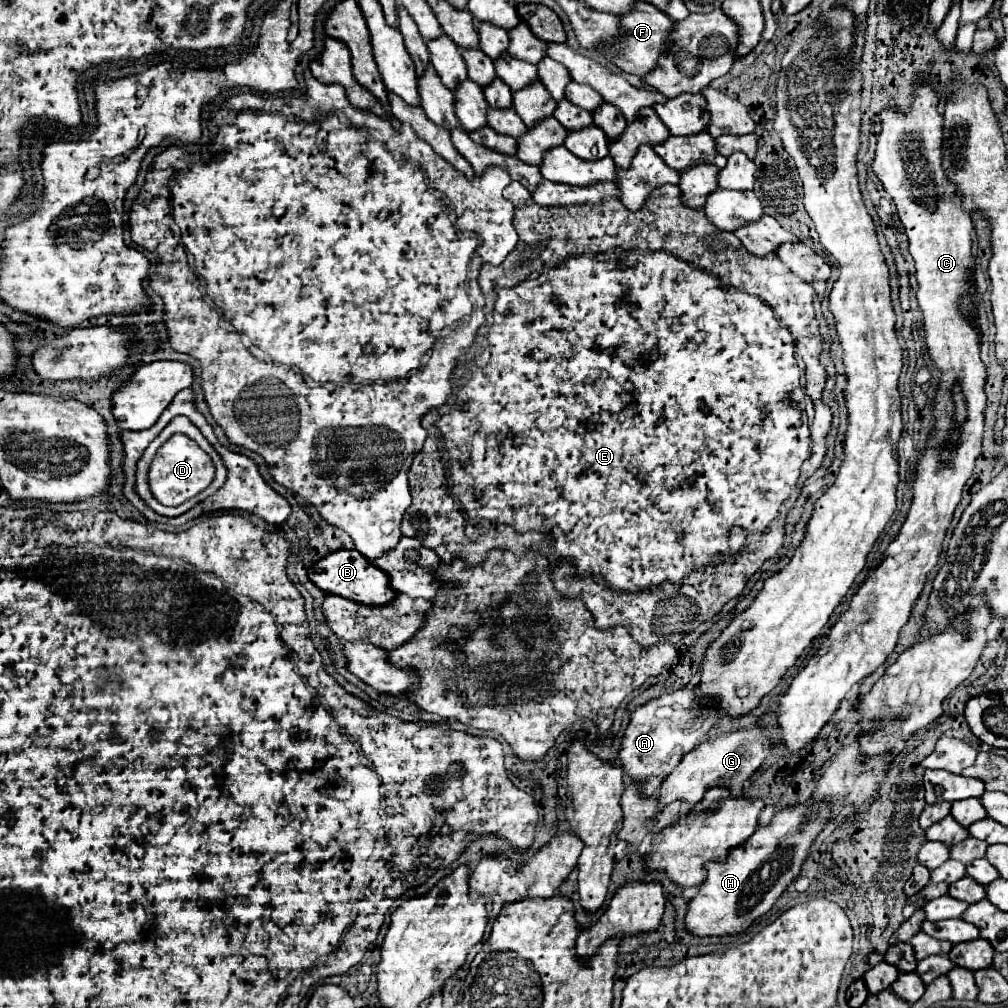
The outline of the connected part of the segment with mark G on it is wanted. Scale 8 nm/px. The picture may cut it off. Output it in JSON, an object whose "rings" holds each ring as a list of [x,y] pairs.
{"rings":[[[758,727],[724,733],[714,741],[704,741],[698,749],[692,749],[690,753],[686,753],[686,757],[682,757],[682,761],[674,767],[674,771],[662,781],[658,789],[658,809],[664,809],[676,799],[696,805],[698,801],[702,801],[706,789],[712,789],[712,787],[724,787],[730,791],[732,797],[742,797],[744,783],[770,755],[770,749],[772,747],[770,747],[770,741],[766,739],[764,729],[758,729]]]}

